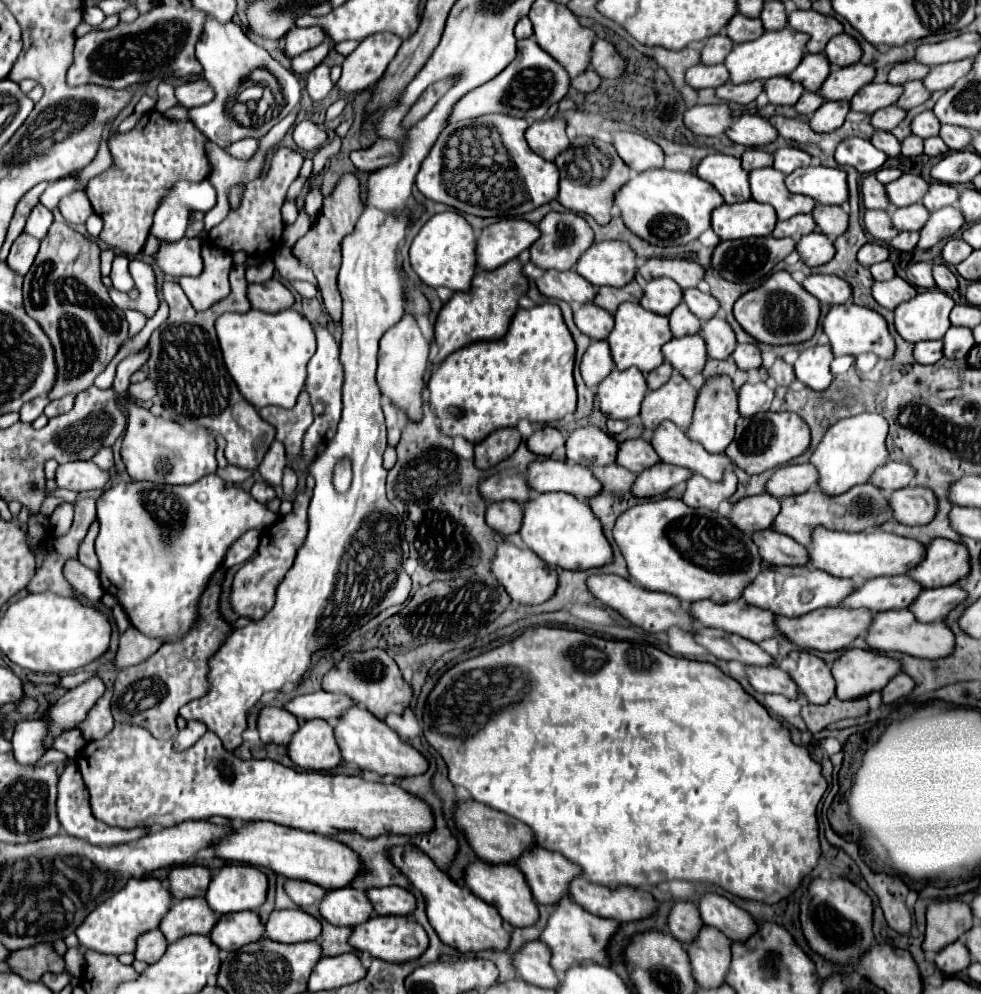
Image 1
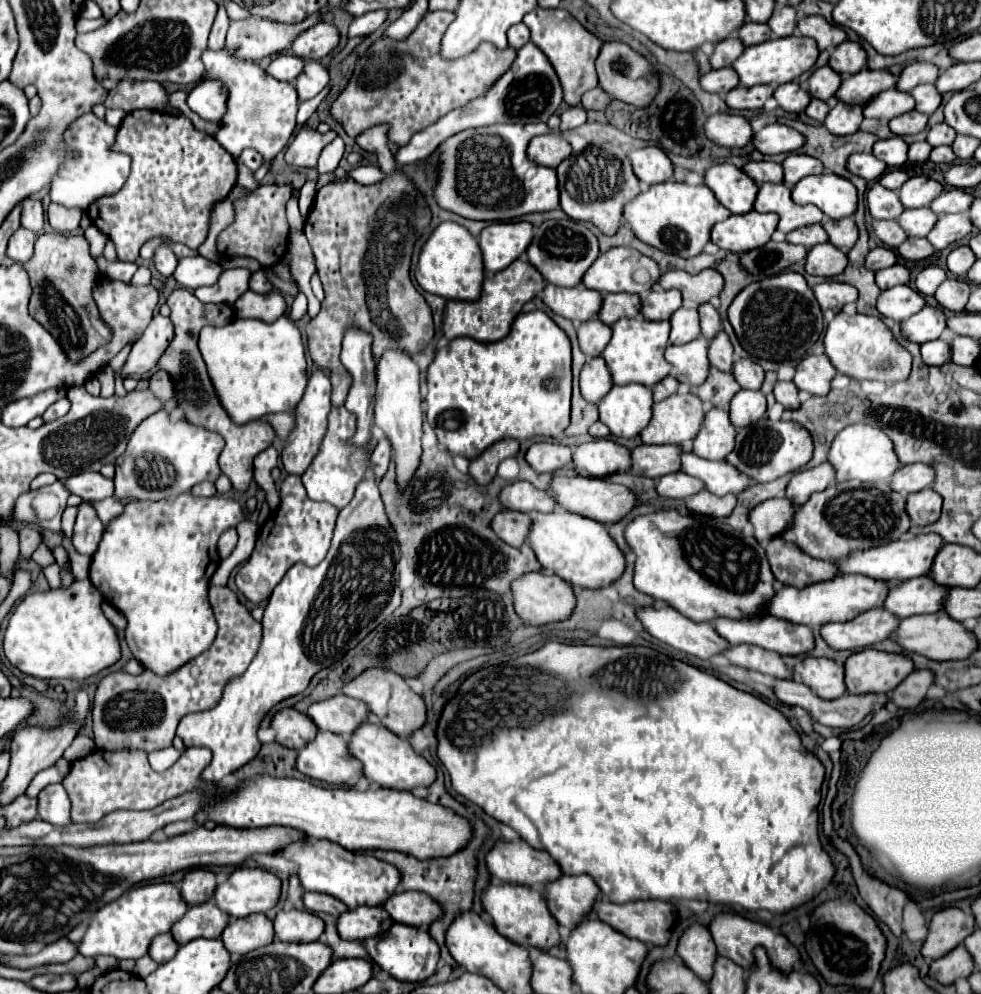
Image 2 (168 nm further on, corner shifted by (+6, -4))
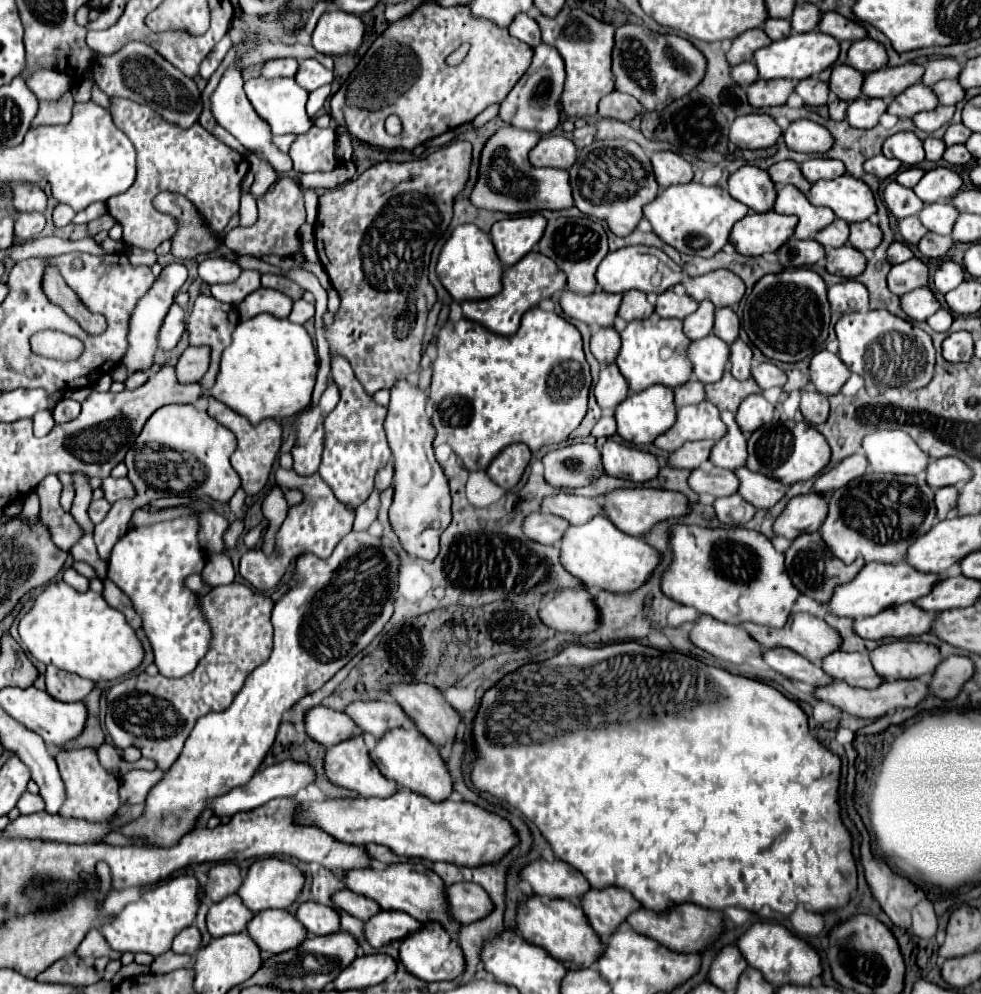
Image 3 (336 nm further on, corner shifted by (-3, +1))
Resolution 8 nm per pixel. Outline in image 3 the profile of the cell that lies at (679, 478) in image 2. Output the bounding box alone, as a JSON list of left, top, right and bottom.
[689,467,737,497]

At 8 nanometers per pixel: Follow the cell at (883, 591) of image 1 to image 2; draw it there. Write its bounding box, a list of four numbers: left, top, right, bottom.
[884,576,950,618]

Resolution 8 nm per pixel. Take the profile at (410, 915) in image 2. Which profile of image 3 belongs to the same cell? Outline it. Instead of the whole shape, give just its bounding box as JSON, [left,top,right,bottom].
[445,883,493,925]

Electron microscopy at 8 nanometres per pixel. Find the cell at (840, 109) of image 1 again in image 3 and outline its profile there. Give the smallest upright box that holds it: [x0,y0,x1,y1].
[847,99,887,129]

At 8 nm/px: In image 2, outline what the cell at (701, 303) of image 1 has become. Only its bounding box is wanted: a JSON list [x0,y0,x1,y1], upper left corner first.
[698,304,722,340]

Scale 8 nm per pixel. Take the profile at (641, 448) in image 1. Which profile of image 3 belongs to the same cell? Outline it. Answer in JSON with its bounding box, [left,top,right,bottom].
[667,441,713,469]

